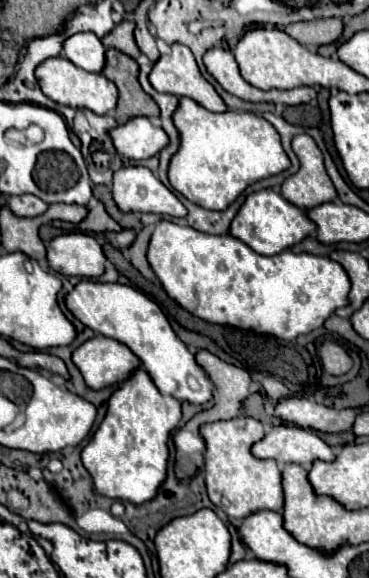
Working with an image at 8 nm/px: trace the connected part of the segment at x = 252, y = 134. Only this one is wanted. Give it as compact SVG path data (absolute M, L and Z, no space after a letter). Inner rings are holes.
M180 98L180 106L174 112L174 124L180 132L180 150L176 152L176 156L170 160L170 168L168 168L168 178L170 184L182 194L186 196L190 202L208 208L208 210L226 210L250 184L264 180L268 176L280 174L286 168L290 168L290 160L280 144L280 136L276 132L276 128L252 114L252 112L210 112L204 106L200 106L198 102L194 102L192 98Z

